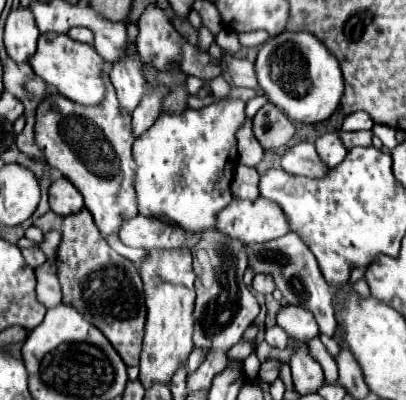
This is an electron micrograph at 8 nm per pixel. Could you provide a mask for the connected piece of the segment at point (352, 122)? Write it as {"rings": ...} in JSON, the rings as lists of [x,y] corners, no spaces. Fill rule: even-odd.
{"rings":[[[352,113],[344,119],[344,125],[342,129],[344,131],[362,131],[362,129],[372,129],[374,127],[374,121],[370,119],[368,113]]]}

